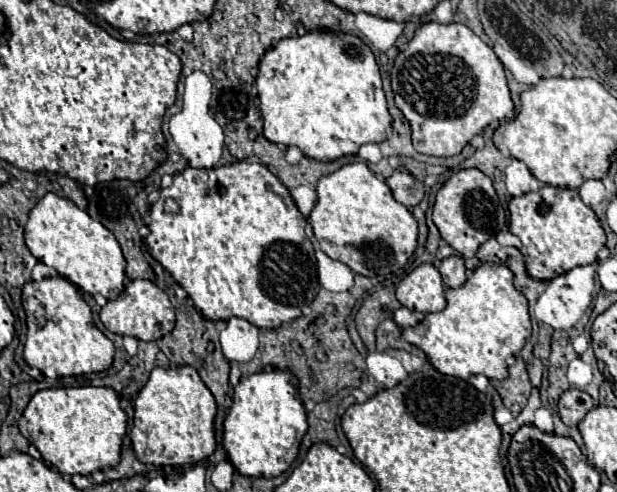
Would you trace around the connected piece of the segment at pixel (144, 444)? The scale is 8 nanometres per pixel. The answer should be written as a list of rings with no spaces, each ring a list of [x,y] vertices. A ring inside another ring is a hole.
[[[181,365],[177,369],[153,369],[149,381],[139,391],[135,399],[135,419],[131,429],[131,441],[133,451],[141,463],[149,465],[195,465],[197,461],[207,459],[215,451],[215,431],[213,431],[213,419],[215,419],[215,399],[211,391],[201,381],[199,373],[191,365]]]

